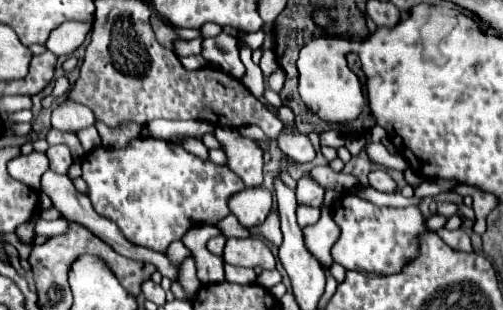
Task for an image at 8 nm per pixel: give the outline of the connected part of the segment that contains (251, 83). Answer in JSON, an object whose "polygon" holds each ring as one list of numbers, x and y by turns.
{"polygon":[[243,45,243,49,239,49,241,51,241,61,243,61,243,65,247,67,247,75,241,79,245,85,247,85,247,89,277,117,277,107,275,105,271,105,265,97,263,97,263,91,265,91,265,83,263,83,263,73,261,73,261,69,259,69,259,65,255,65,253,61,251,61,251,47,247,47,247,45]]}

